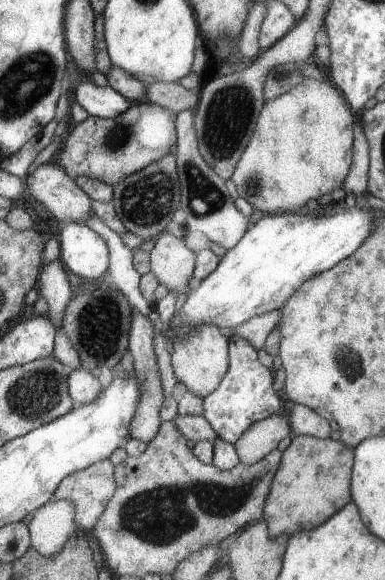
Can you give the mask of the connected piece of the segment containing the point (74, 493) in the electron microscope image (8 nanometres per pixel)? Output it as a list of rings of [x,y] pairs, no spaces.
[[[109,459],[93,463],[86,470],[80,470],[64,478],[61,485],[54,493],[54,501],[68,498],[75,505],[75,524],[78,528],[93,529],[97,525],[104,510],[107,509],[112,497],[117,490],[115,479],[115,464]]]

